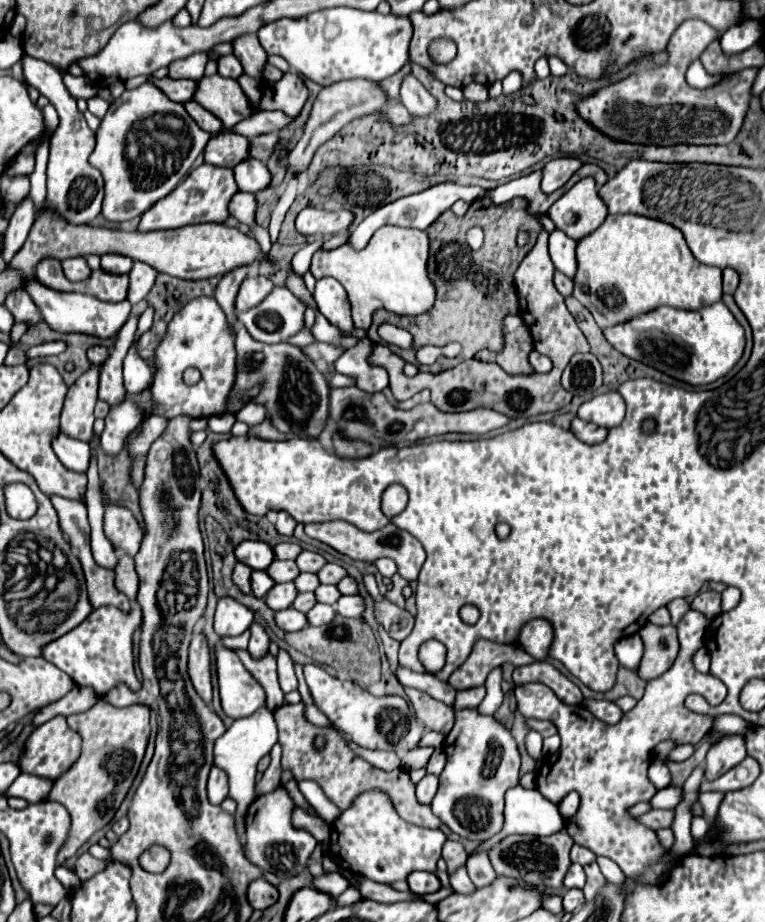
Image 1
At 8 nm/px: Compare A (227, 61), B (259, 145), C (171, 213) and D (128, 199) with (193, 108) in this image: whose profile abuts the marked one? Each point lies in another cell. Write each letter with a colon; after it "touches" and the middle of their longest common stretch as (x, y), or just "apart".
A: apart
B: apart
C: apart
D: touches (195, 121)

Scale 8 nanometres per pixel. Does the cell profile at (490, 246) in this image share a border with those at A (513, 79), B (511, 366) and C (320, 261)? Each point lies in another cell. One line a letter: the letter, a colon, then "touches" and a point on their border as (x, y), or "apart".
A: apart
B: touches (503, 338)
C: touches (432, 283)

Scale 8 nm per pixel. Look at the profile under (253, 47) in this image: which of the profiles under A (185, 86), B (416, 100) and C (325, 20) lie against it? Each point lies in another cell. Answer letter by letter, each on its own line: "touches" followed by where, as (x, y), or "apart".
A: apart
B: apart
C: touches (261, 45)

